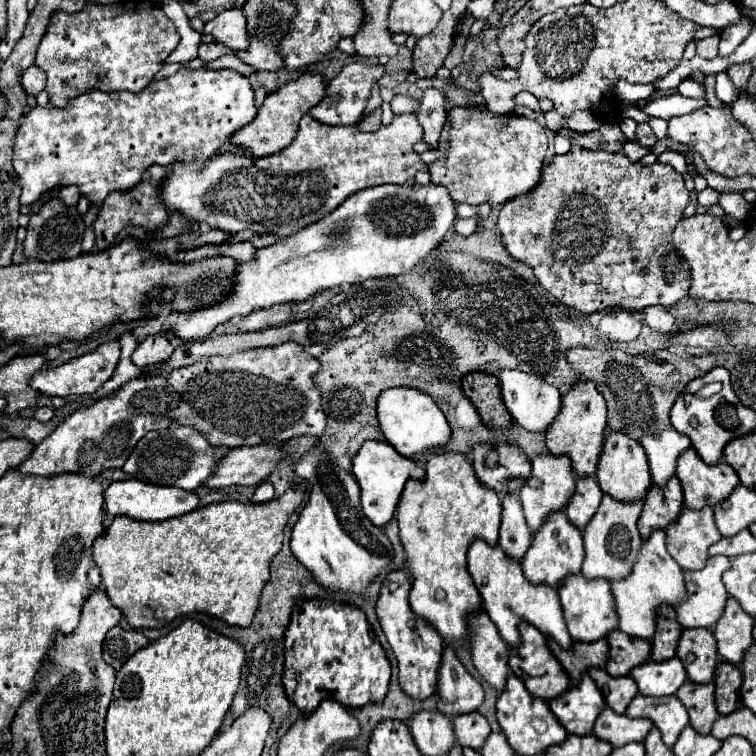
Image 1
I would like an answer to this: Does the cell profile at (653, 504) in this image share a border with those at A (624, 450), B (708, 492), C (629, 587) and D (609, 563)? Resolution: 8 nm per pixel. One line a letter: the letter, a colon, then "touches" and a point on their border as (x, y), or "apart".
A: touches (648, 490)
B: touches (681, 488)
C: touches (651, 531)
D: touches (637, 520)

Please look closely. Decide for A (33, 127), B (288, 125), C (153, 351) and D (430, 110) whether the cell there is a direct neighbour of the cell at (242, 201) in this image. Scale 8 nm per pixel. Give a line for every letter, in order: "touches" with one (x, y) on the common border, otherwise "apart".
A: touches (191, 161)
B: touches (282, 148)
C: apart
D: touches (420, 125)

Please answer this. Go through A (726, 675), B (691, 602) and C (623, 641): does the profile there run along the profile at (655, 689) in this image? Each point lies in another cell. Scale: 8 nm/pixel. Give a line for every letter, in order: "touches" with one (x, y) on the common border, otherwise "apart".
A: apart
B: apart
C: touches (637, 665)

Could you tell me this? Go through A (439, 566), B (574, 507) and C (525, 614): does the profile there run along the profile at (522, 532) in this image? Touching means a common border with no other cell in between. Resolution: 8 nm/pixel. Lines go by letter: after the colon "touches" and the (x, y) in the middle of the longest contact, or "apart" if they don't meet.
A: touches (500, 519)
B: apart
C: touches (508, 554)

